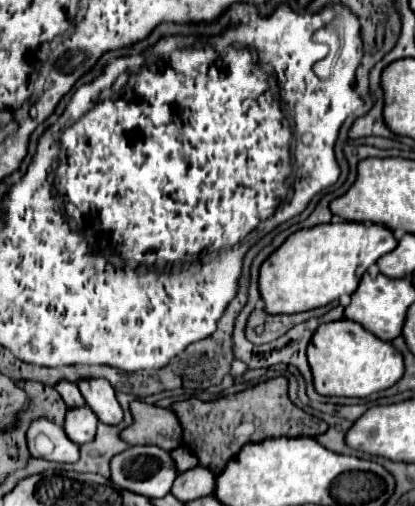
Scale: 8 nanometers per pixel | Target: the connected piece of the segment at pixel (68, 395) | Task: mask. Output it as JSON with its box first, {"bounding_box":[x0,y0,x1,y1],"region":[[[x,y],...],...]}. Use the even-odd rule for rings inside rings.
{"bounding_box":[55,380,85,408],"region":[[[59,380],[59,382],[55,384],[55,390],[61,394],[63,402],[65,402],[69,408],[73,408],[73,406],[85,406],[83,396],[79,394],[77,384],[73,384],[73,382],[69,382],[69,380]]]}

